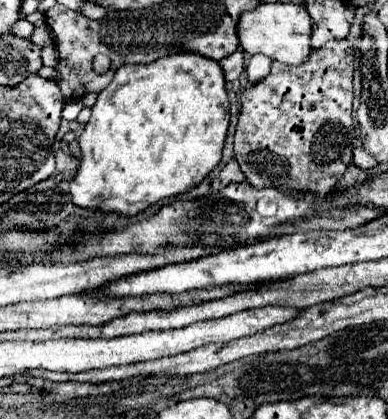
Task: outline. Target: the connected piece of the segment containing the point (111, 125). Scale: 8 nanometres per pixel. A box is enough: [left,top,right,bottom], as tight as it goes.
[70,51,230,217]

